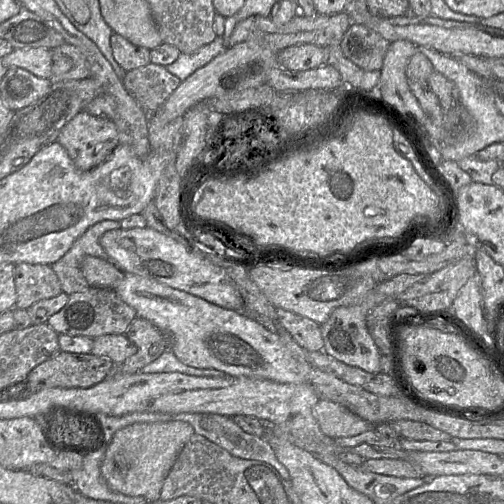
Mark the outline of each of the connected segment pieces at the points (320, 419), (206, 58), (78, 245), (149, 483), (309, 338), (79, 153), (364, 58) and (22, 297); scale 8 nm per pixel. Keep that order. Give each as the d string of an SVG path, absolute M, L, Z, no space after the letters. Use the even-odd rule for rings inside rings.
M319 400L313 407L313 415L321 431L332 439L356 436L376 426L329 400Z
M217 36L211 43L204 45L192 54L181 53L175 62L166 66L166 69L184 81L225 50L224 39L222 36Z
M104 220L94 224L74 242L69 251L58 261L72 267L80 267L80 263L86 255L111 261L100 244L100 238L105 232L119 228L121 228L121 221L118 220Z
M185 421L134 423L115 432L106 446L101 474L107 486L128 496L141 496L159 501L165 478L179 452L195 433Z
M276 308L276 315L279 323L299 346L306 351L324 350L320 324L282 308Z
M83 110L61 129L56 141L67 151L79 170L89 171L111 156L119 145L119 134L113 120L96 117Z
M352 24L343 35L340 48L358 67L381 70L390 42L364 24Z
M18 263L14 267L14 277L18 309L28 309L40 300L53 298L63 292L51 265Z

